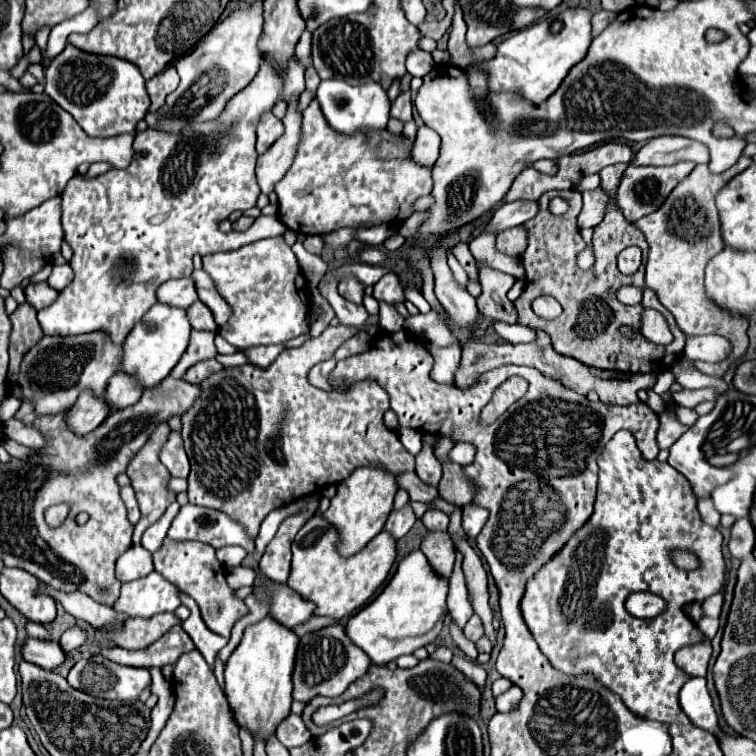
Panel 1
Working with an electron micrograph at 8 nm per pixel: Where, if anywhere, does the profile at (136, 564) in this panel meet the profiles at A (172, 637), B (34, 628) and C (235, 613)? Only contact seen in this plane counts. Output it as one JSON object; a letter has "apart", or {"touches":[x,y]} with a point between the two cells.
{"A":"apart","B":"apart","C":{"touches":[152,560]}}

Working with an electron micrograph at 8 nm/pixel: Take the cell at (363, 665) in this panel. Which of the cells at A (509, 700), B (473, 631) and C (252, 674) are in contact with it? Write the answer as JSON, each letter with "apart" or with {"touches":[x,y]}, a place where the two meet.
{"A":"apart","B":"apart","C":{"touches":[293,668]}}

